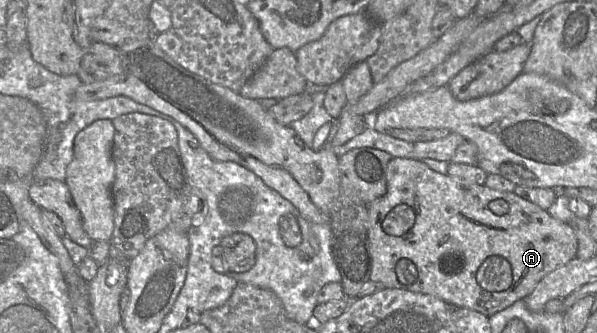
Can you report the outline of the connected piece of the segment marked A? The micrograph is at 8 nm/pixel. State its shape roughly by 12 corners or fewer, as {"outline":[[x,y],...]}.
{"outline":[[391,158],[370,281],[487,317],[575,258],[514,192]]}

